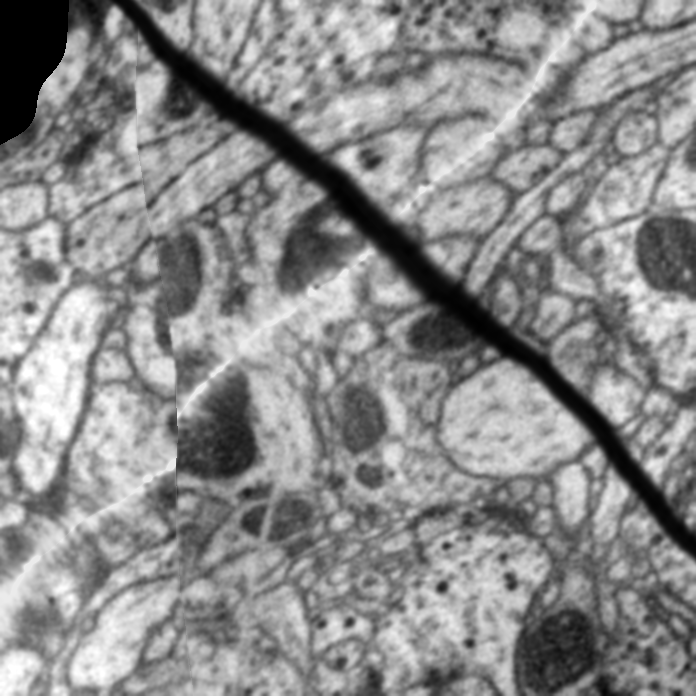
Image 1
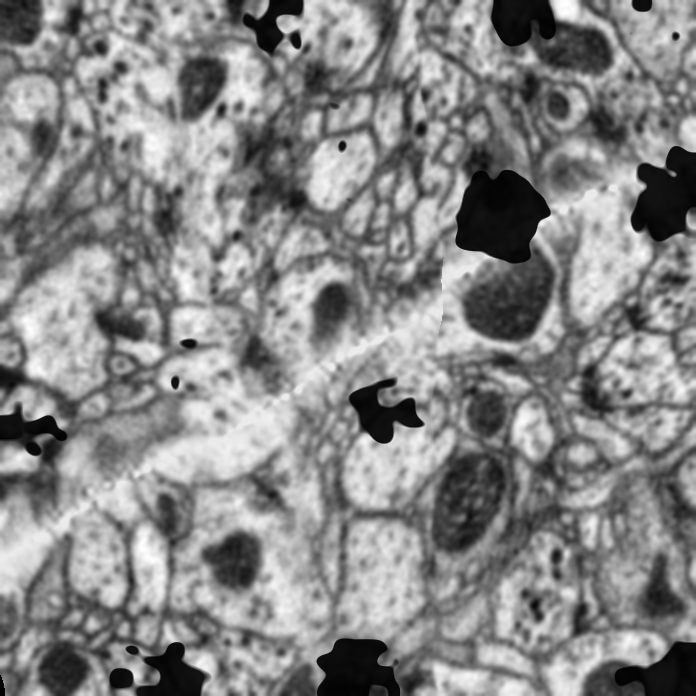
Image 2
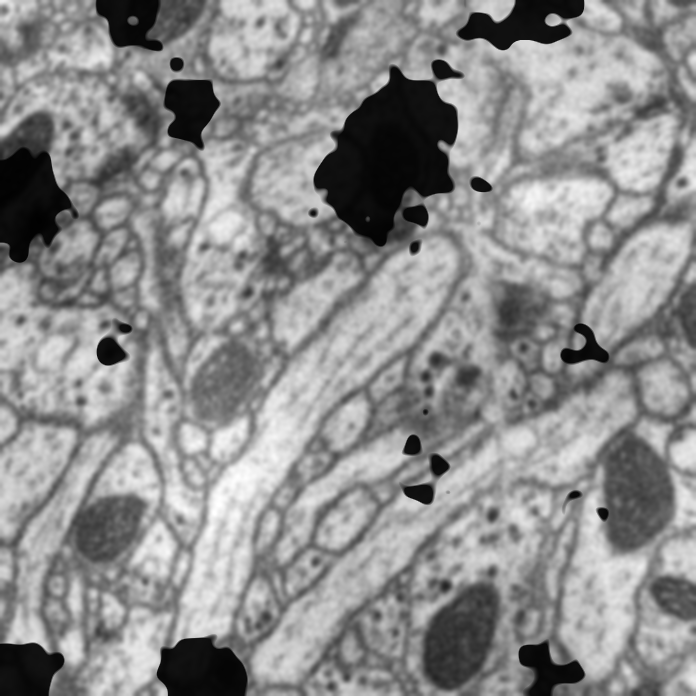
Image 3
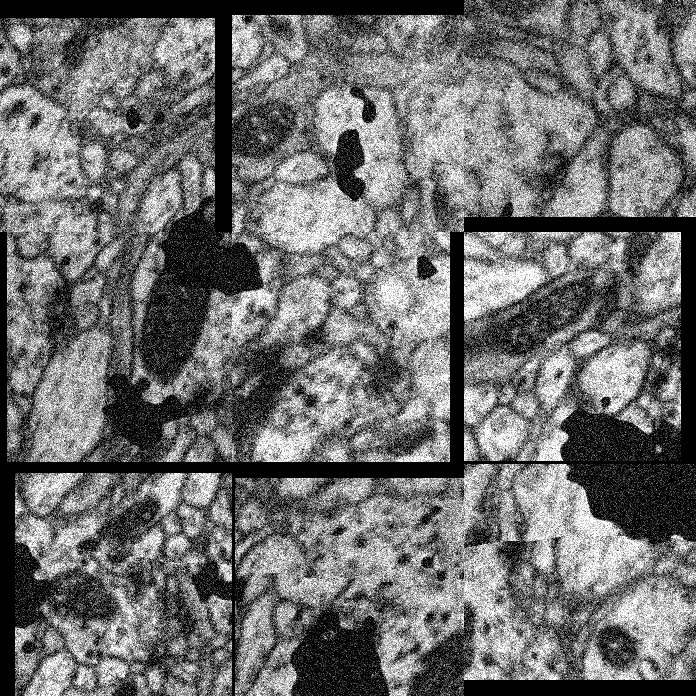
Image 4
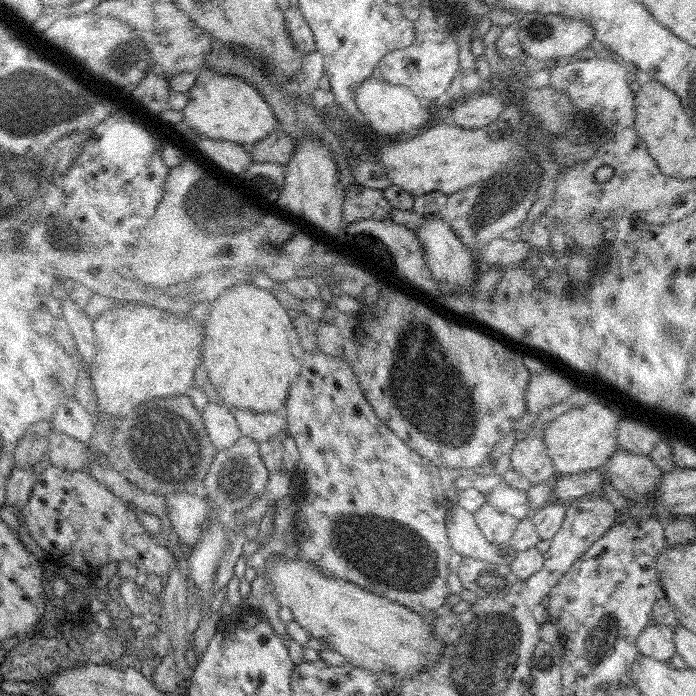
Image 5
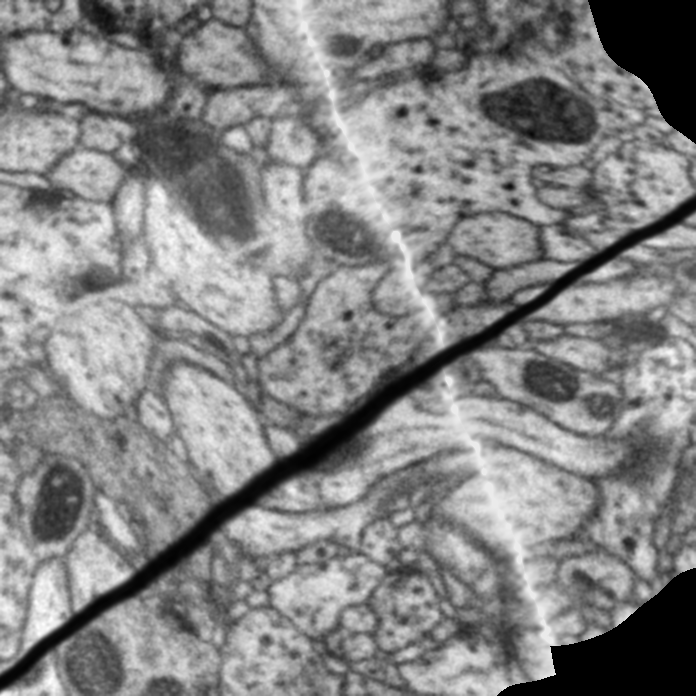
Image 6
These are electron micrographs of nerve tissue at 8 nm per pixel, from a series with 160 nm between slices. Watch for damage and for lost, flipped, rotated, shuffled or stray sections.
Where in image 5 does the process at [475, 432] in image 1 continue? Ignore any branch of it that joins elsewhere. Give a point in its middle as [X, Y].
[254, 352]

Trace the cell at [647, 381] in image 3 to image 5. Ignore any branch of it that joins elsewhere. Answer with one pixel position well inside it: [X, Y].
[476, 111]

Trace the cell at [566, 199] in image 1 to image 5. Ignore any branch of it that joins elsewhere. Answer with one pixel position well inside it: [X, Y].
[499, 527]

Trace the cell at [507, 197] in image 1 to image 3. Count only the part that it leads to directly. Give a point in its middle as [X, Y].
[346, 427]

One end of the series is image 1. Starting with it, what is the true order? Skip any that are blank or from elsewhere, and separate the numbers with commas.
1, 3, 6, 4, 2, 5

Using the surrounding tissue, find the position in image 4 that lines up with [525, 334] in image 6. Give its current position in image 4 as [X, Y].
[163, 534]

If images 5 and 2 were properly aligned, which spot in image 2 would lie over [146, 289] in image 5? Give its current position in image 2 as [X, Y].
[333, 606]

